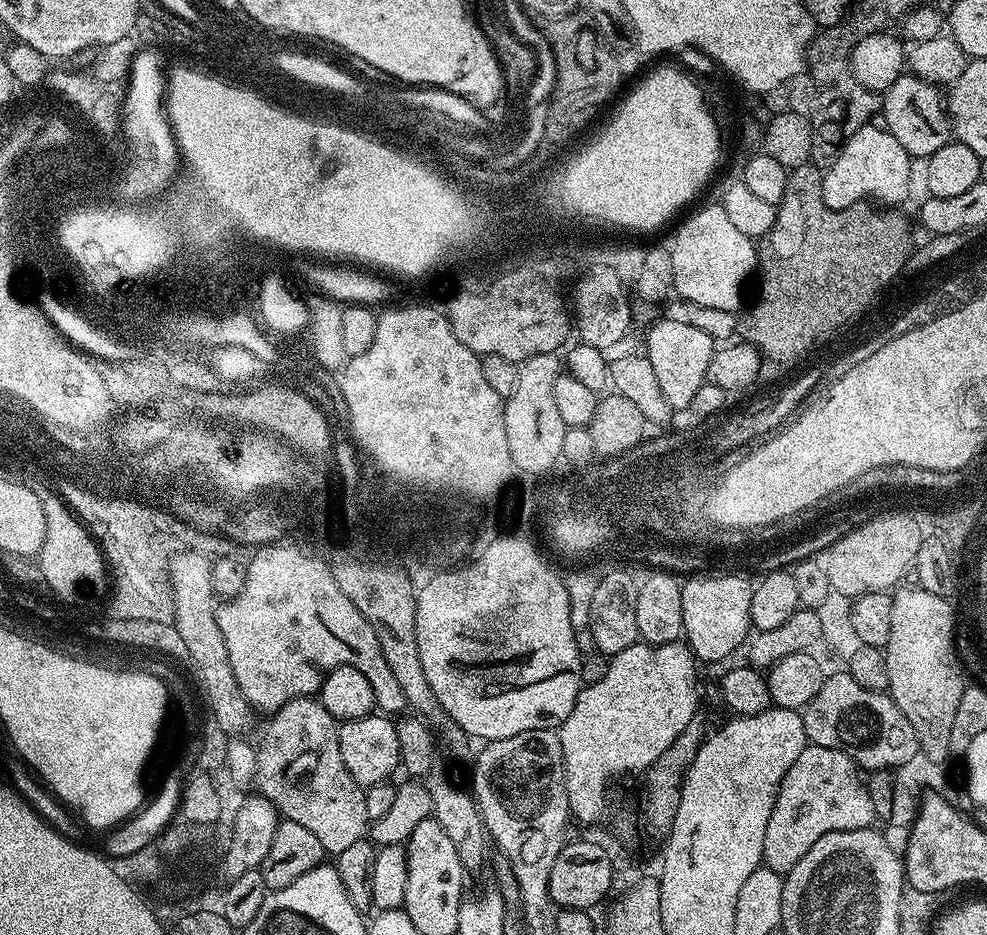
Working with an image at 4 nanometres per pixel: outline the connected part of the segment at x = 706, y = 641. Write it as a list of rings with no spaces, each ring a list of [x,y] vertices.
[[[693,575],[681,583],[683,635],[697,661],[724,660],[749,636],[752,628],[750,598],[754,584],[744,576],[704,575]]]

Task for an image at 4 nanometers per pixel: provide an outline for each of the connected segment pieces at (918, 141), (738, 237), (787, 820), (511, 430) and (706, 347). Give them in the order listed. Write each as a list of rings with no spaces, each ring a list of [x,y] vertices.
[[[913,74],[900,75],[883,93],[883,116],[883,127],[887,128],[890,134],[894,134],[894,138],[898,138],[902,150],[906,150],[913,158],[932,156],[934,150],[942,150],[942,146],[950,142],[950,117],[941,89]]]
[[[723,203],[700,208],[680,229],[670,243],[672,286],[675,295],[698,306],[736,312],[740,304],[740,287],[758,264],[757,245],[738,230],[726,215]]]
[[[817,744],[804,747],[794,766],[786,770],[776,791],[770,822],[766,822],[763,863],[767,868],[786,874],[806,858],[806,850],[810,850],[818,838],[831,832],[873,827],[874,802],[870,802],[865,777],[860,775],[861,769],[845,752]]]
[[[557,353],[534,354],[519,361],[518,383],[514,394],[504,401],[506,443],[510,446],[510,458],[517,469],[528,476],[540,476],[548,472],[563,457],[563,440],[568,429],[562,422],[554,403],[554,382],[562,374],[562,360]]]
[[[664,318],[649,330],[646,354],[650,358],[650,366],[654,366],[654,375],[658,378],[658,387],[662,389],[662,398],[666,398],[666,402],[673,410],[691,409],[694,394],[698,394],[698,390],[702,390],[707,381],[710,358],[715,354],[717,347],[717,341],[712,340],[710,334],[697,330],[695,326],[689,326],[687,322],[674,322],[670,318]]]

